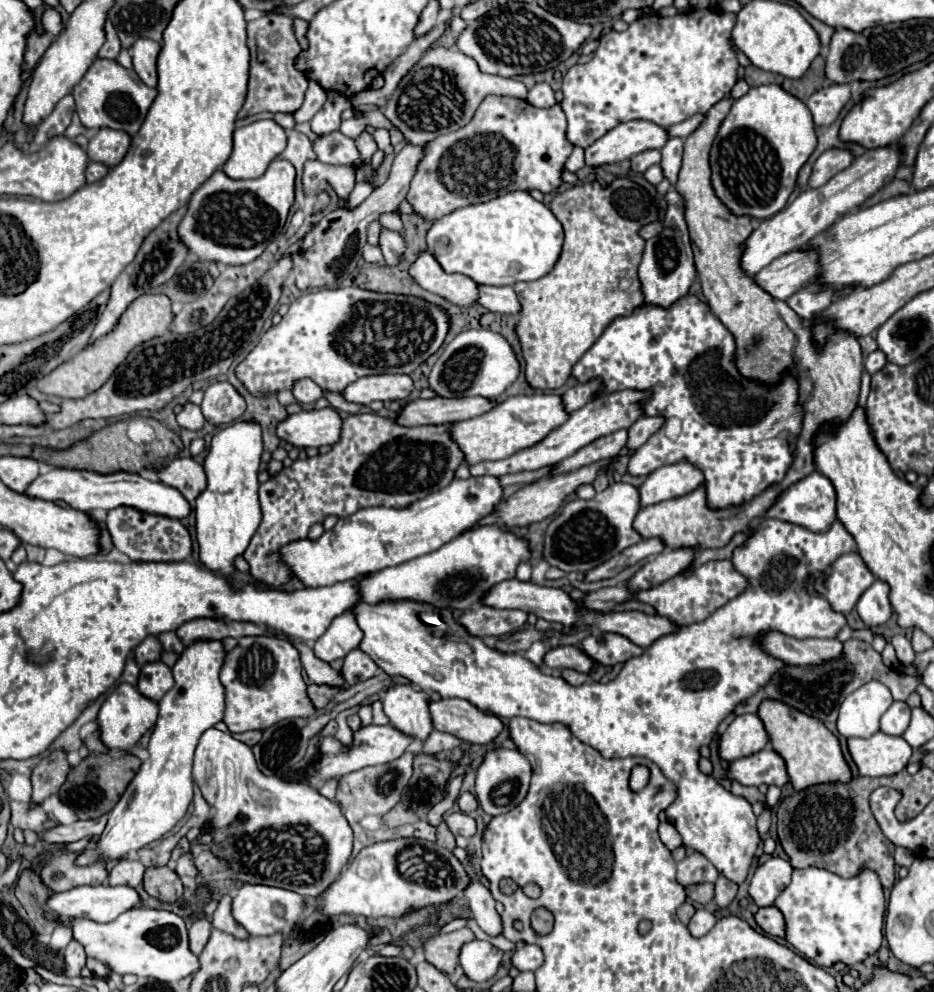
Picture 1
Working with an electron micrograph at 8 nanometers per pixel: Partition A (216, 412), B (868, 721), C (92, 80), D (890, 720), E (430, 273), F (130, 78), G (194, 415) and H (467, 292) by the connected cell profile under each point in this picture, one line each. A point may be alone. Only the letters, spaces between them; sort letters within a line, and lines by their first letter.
A
B
C F
D
E H
G

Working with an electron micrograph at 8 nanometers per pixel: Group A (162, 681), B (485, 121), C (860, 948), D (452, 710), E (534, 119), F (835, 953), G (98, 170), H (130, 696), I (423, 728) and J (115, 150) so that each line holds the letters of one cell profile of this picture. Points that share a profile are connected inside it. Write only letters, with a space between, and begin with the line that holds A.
A
B E
C F
D
G
H
I
J

